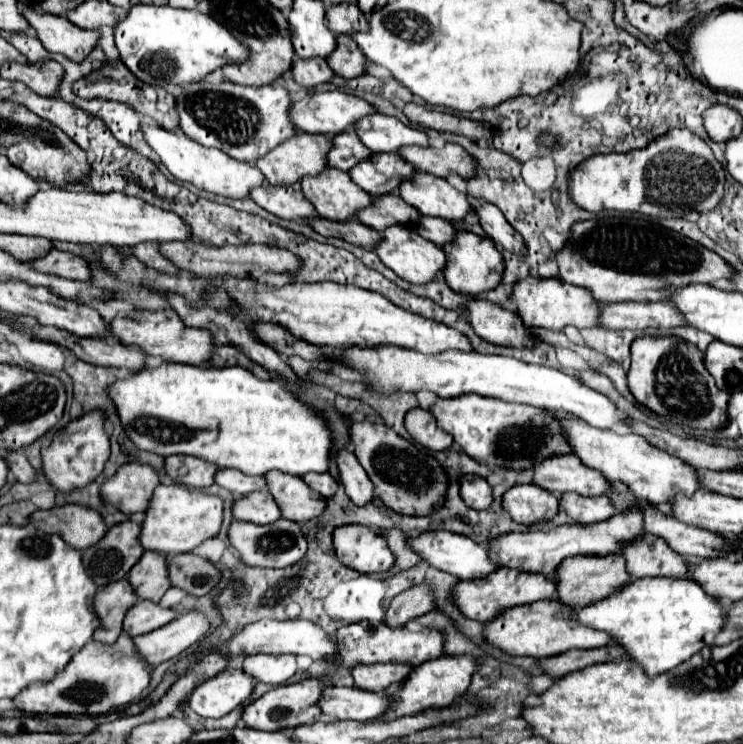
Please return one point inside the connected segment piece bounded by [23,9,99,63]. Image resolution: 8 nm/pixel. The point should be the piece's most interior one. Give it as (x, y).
(58, 35)

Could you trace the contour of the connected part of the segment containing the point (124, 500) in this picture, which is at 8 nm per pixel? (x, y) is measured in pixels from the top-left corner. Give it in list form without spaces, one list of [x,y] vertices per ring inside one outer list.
[[[127,463],[119,467],[113,477],[103,481],[101,497],[117,511],[131,515],[147,509],[157,485],[159,477],[151,465]]]

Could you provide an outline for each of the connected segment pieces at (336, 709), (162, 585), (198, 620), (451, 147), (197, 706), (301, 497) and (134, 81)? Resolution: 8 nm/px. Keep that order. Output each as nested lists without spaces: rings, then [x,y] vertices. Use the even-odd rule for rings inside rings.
[[[329,685],[323,689],[317,705],[323,715],[333,717],[335,721],[371,721],[387,711],[389,695],[385,691],[371,693],[357,687]]]
[[[145,551],[143,557],[135,563],[135,569],[131,569],[131,573],[127,575],[127,581],[131,583],[139,599],[159,603],[159,599],[171,587],[167,577],[165,555],[155,551]]]
[[[189,611],[177,615],[175,621],[171,621],[169,625],[155,629],[155,633],[135,637],[133,643],[135,649],[139,651],[139,657],[151,667],[157,667],[163,661],[173,659],[175,655],[197,643],[207,633],[209,621],[201,613]]]
[[[447,143],[443,149],[403,147],[401,157],[411,165],[415,165],[415,169],[437,177],[461,175],[463,179],[471,179],[477,171],[475,157],[471,157],[461,145],[455,143]]]
[[[227,669],[203,681],[189,695],[189,707],[199,717],[219,719],[241,705],[253,691],[253,677],[243,669]]]
[[[271,471],[265,473],[265,481],[269,493],[275,497],[281,509],[283,519],[303,523],[323,513],[325,497],[319,497],[319,493],[315,493],[301,477]]]
[[[121,61],[115,63],[115,65],[103,65],[99,71],[91,73],[89,77],[85,79],[79,79],[75,81],[73,85],[73,91],[83,97],[83,99],[93,99],[93,97],[99,97],[99,99],[109,99],[109,101],[119,101],[119,103],[125,103],[127,107],[135,109],[137,113],[141,115],[147,115],[151,119],[155,119],[163,129],[167,131],[179,131],[179,113],[175,109],[175,97],[169,95],[165,89],[161,87],[147,87],[143,85],[143,81],[139,81]]]

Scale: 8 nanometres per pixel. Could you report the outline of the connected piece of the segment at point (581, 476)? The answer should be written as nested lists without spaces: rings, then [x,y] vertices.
[[[573,453],[547,457],[545,461],[535,463],[531,469],[531,479],[535,485],[553,495],[579,493],[585,497],[595,497],[603,495],[609,487],[607,479],[599,471],[585,467]]]

